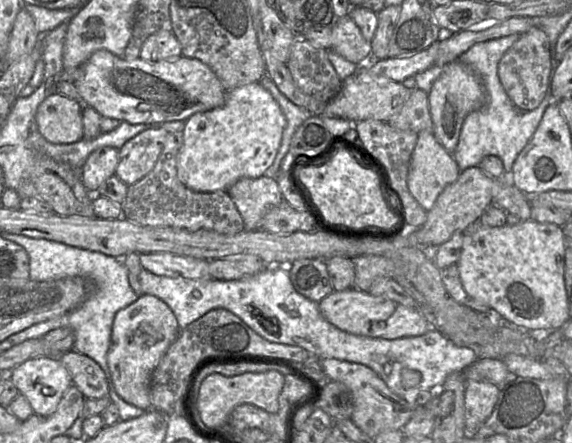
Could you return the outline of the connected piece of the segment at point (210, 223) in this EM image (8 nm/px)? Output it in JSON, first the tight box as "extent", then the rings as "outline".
{"extent":[122,131,244,235],"outline":[[[170,131],[154,168],[142,179],[128,186],[122,218],[150,227],[173,227],[197,231],[212,230],[233,235],[244,229],[244,221],[227,191],[195,192],[184,186],[177,176],[177,156],[183,142],[182,131]]]}

